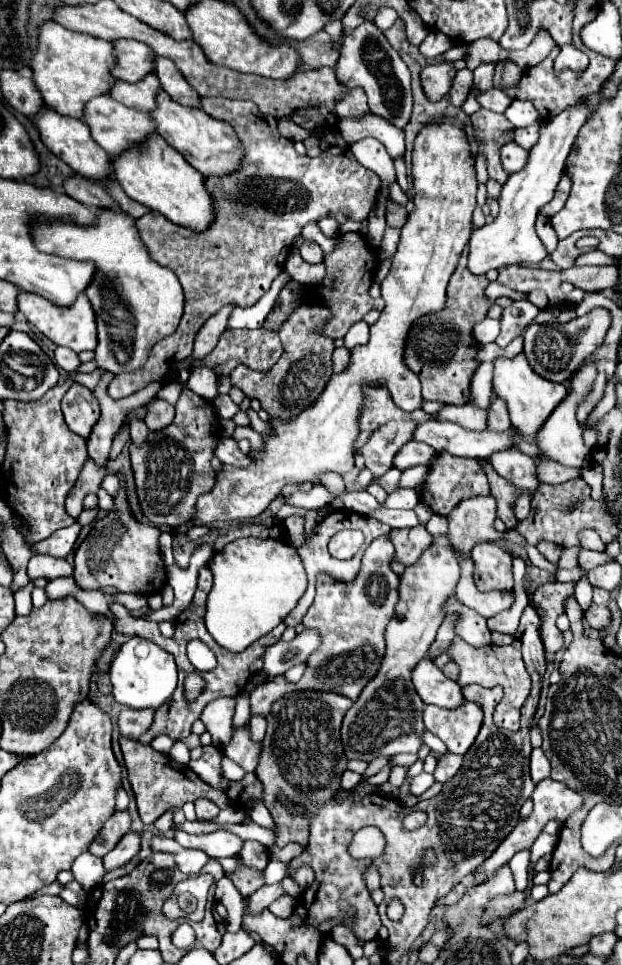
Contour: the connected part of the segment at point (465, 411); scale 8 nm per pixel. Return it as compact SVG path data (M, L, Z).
M446 405L436 415L438 415L440 421L454 421L454 423L466 427L466 429L474 429L474 431L486 429L486 411L482 411L478 407Z

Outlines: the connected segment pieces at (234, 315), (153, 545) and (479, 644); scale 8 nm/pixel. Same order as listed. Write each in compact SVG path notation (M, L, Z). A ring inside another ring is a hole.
M288 273L278 275L278 279L274 279L270 291L254 307L246 307L246 309L236 307L228 317L228 329L236 329L236 327L258 329L262 325L262 319L266 319L266 315L270 313L276 297L278 297L278 291L282 289L282 283L286 283L286 279L290 279Z
M118 473L120 479L120 491L114 497L114 511L98 519L88 533L88 537L82 541L82 545L76 549L74 555L74 581L80 589L92 591L102 587L116 587L124 593L136 593L136 595L154 595L162 593L168 583L168 573L164 565L164 557L160 553L160 529L154 525L140 523L128 503L126 485L124 485L124 473Z
M466 607L462 609L462 623L458 623L458 635L476 649L492 645L486 619L482 619L482 615Z

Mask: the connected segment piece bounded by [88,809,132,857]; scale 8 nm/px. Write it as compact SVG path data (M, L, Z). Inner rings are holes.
M128 809L124 811L116 811L106 823L104 827L100 829L100 833L96 835L96 839L90 843L88 851L92 855L106 855L106 851L110 851L128 831L130 831L130 825L132 825L132 819L130 819L130 813Z

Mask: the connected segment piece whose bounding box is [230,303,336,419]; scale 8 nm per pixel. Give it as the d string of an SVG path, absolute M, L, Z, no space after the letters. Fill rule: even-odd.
M308 303L300 305L298 311L294 311L294 315L290 315L290 319L280 329L284 353L278 359L278 363L270 371L254 371L248 365L238 365L230 373L232 385L244 391L246 397L258 399L262 409L268 411L270 417L292 419L298 411L310 407L320 397L332 375L332 351L336 345L334 339L320 333L320 327L326 325L328 319L330 319L328 307ZM298 347L302 347L302 351L298 351Z

